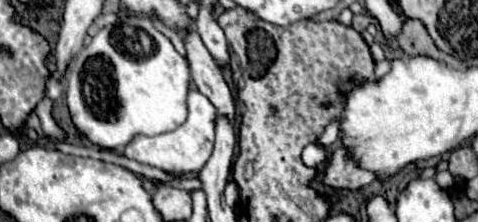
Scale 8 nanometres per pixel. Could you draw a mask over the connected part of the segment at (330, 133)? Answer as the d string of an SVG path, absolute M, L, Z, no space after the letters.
M341 119L335 123L335 121L331 121L327 127L325 127L325 133L319 137L319 143L321 145L327 145L331 151L335 149L335 143L339 143L339 127L341 127Z

